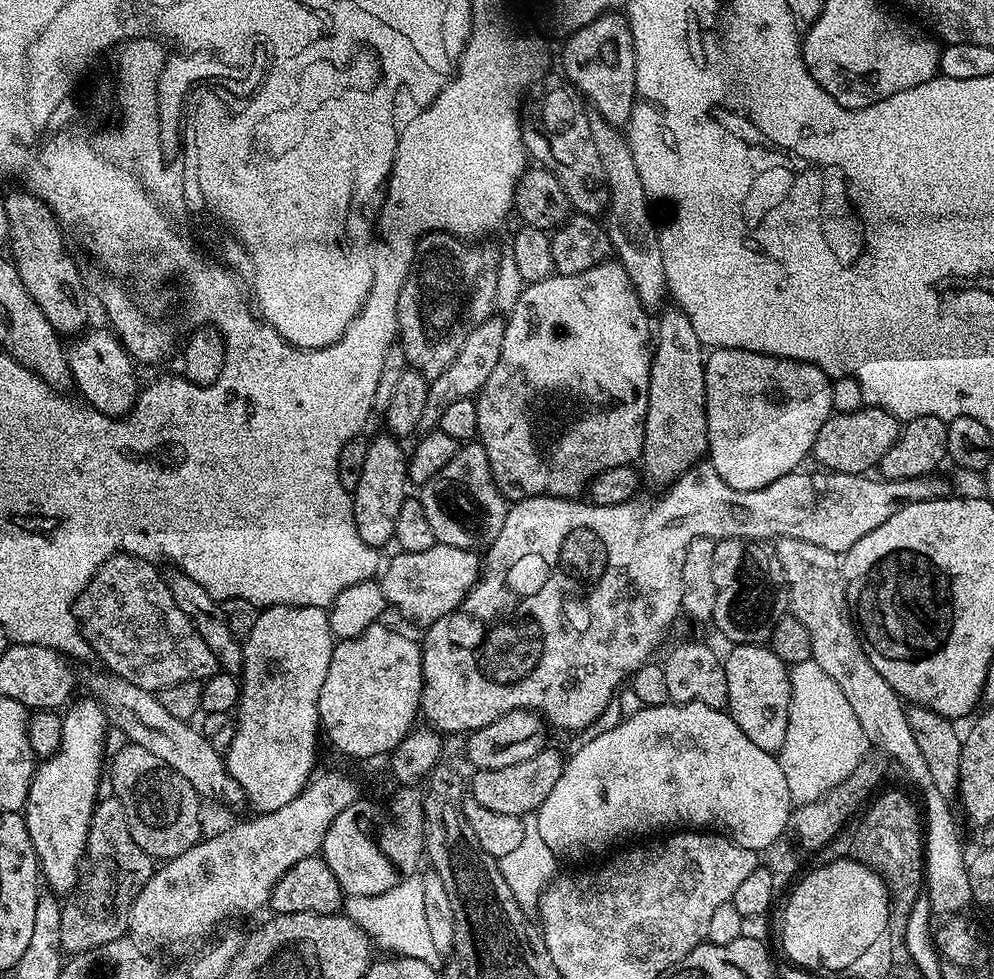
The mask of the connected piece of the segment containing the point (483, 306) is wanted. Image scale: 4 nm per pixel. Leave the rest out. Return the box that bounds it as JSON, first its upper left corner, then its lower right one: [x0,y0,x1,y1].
[398,232,498,382]

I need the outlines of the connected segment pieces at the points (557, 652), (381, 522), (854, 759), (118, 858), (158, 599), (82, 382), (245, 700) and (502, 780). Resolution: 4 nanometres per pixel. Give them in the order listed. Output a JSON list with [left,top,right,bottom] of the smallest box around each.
[[420,462,949,734],[350,435,410,550],[778,676,866,806],[60,798,154,954],[72,554,218,694],[67,327,142,418],[226,604,334,814],[470,750,565,818]]

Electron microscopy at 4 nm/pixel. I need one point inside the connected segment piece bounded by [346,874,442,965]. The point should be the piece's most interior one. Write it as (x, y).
(395, 919)

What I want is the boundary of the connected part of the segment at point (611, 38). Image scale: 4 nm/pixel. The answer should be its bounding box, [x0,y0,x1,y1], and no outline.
[562,10,636,125]

